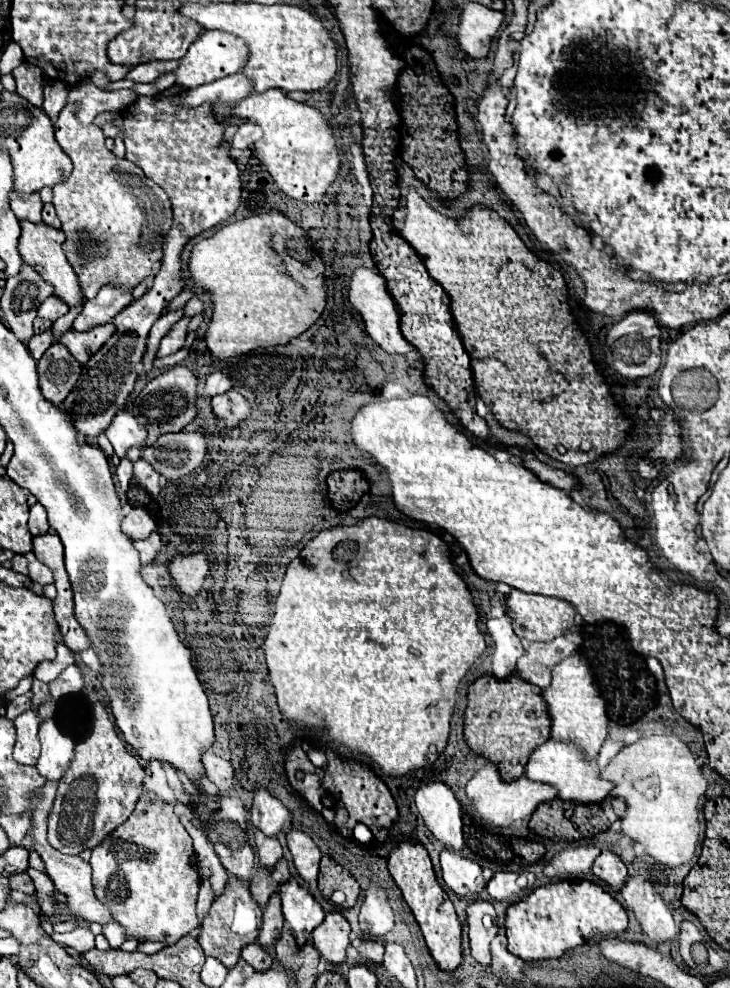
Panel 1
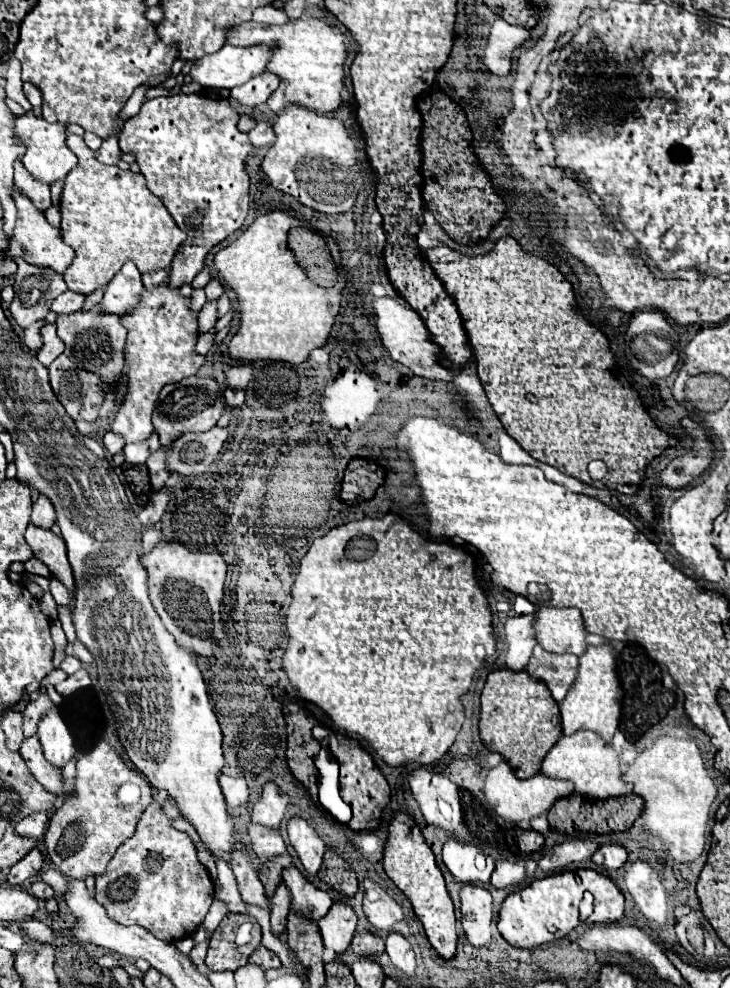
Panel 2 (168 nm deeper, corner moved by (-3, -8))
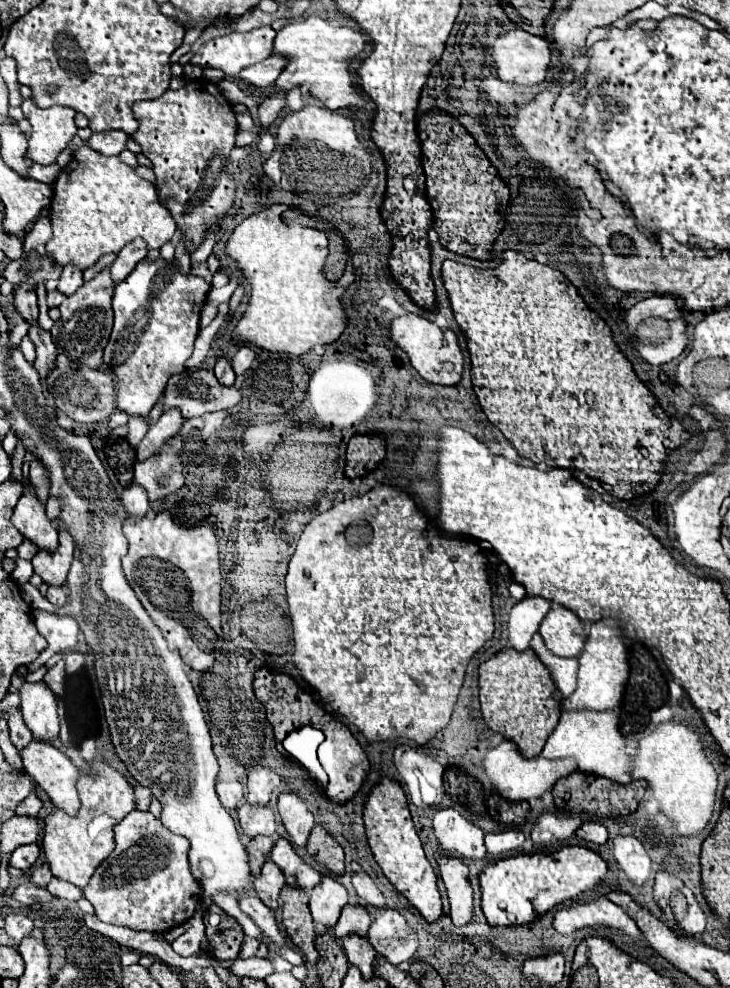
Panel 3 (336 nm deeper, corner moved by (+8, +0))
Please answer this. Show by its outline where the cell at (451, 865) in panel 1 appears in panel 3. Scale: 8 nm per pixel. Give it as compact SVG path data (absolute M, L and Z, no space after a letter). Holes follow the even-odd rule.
M452 808L436 812L434 834L442 852L448 856L460 860L482 860L486 856L484 832Z

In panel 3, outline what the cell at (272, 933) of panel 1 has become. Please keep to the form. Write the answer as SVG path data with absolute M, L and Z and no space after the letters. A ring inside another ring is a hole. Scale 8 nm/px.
M268 860L262 868L262 874L258 878L254 878L254 890L258 894L258 898L270 908L276 910L278 908L278 894L282 890L282 886L286 884L284 874L280 872L280 868Z

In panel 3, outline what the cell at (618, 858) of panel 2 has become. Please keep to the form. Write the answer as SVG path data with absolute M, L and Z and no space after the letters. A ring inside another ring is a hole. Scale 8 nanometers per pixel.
M584 822L584 824L576 830L576 836L578 836L580 840L592 842L592 844L596 844L596 846L606 844L606 840L608 840L606 828L604 828L602 824L598 824L598 822Z

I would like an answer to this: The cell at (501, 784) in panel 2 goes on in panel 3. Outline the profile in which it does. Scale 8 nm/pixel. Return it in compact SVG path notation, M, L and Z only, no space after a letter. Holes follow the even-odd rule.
M504 740L500 746L492 748L484 758L484 770L492 782L492 788L510 802L526 802L532 798L540 798L544 792L548 792L560 778L576 772L574 760L546 760L542 756L536 758L524 758L514 742Z

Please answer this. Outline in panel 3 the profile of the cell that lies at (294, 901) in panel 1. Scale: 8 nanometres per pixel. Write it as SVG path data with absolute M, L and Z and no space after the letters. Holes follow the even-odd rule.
M284 838L276 840L270 852L270 860L284 872L288 886L302 888L306 894L310 894L322 880L322 876L314 868L310 868Z

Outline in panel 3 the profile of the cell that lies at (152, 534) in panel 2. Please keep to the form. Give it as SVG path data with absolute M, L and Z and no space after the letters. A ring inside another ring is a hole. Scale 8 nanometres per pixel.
M132 484L132 486L128 486L128 488L124 490L124 494L122 494L122 504L124 504L126 512L128 512L130 516L134 516L136 520L142 520L142 518L146 516L148 508L150 508L148 496L146 496L144 488L140 488L138 484Z

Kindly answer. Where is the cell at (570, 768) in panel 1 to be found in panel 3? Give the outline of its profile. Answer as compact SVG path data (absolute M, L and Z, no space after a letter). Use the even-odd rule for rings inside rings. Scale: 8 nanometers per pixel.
M580 710L580 712L562 712L558 726L554 728L554 732L550 734L542 754L548 760L556 760L556 758L574 758L578 762L578 772L586 772L586 774L594 774L594 776L602 776L608 778L612 782L618 784L628 784L632 778L628 776L630 772L630 758L624 752L624 738L618 730L618 710L608 710L608 712L592 712L592 710Z

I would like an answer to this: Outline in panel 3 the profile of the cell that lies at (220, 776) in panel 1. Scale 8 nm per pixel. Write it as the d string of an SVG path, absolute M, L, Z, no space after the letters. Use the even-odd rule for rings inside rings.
M232 780L232 782L216 782L216 792L220 796L220 802L224 804L224 808L236 808L236 804L242 800L244 792L242 792L242 784Z

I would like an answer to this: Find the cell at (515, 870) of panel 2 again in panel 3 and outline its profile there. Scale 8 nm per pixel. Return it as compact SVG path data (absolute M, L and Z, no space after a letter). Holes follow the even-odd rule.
M506 830L486 836L486 852L490 860L500 860L518 848L518 838L524 838L520 830Z

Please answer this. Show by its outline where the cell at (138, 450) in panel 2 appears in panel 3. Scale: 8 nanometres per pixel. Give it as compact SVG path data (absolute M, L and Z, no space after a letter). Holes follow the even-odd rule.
M144 418L140 420L128 420L128 434L126 434L126 442L132 446L132 448L138 448L140 440L144 438L144 434L148 432L148 424Z

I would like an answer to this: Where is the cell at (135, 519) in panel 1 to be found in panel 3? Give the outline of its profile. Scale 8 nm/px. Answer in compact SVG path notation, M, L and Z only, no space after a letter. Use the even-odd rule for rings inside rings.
M166 444L156 456L152 456L152 460L136 462L134 482L148 492L150 502L164 498L170 492L176 492L184 484L184 478L170 468L174 464L176 452L172 450L172 444Z

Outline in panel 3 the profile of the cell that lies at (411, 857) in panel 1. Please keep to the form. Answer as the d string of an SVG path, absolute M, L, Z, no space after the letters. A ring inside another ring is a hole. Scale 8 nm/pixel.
M380 780L380 784L374 786L364 806L364 824L366 824L368 844L384 876L394 884L394 888L402 896L406 896L406 900L422 914L422 918L428 924L438 922L442 918L442 898L436 886L436 874L424 856L422 842L414 830L408 812L408 800L398 782Z

